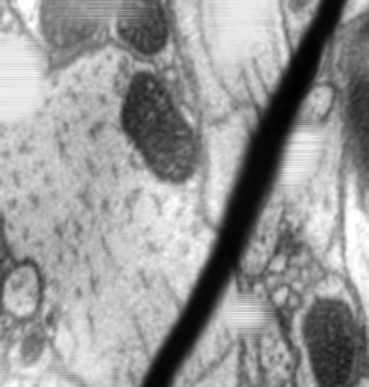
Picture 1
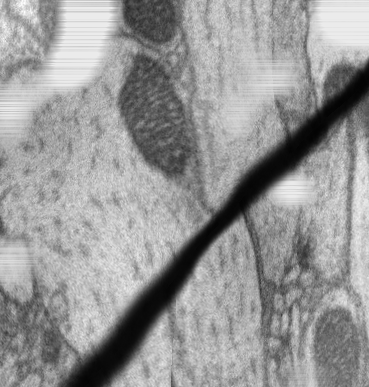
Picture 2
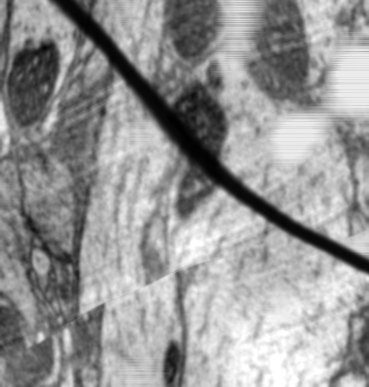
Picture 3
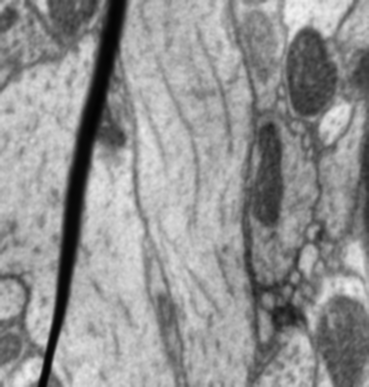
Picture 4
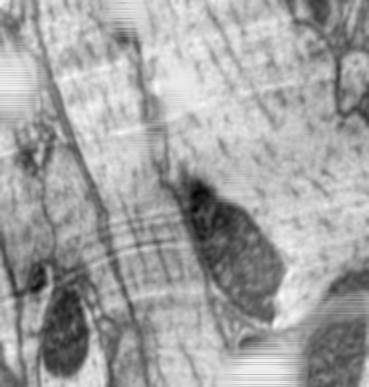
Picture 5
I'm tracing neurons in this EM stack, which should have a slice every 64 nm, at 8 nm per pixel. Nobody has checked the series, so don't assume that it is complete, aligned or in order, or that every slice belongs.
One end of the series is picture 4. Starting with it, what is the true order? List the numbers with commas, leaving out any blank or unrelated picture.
4, 1, 2, 5, 3

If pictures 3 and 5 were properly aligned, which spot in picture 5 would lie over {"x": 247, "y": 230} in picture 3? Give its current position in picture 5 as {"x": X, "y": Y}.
{"x": 234, "y": 137}

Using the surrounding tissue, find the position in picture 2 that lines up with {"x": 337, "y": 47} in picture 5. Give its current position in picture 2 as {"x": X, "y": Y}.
{"x": 38, "y": 303}

